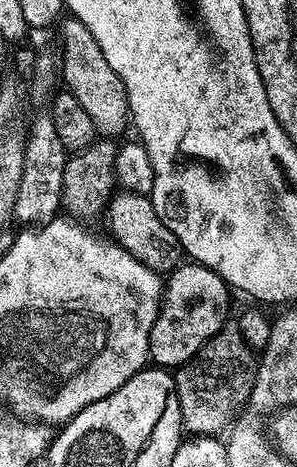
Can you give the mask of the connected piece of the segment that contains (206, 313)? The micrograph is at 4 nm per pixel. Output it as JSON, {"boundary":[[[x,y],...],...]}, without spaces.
{"boundary":[[[178,264],[163,285],[161,309],[151,327],[149,361],[157,367],[180,367],[188,363],[230,320],[231,290],[225,280],[206,265]]]}

